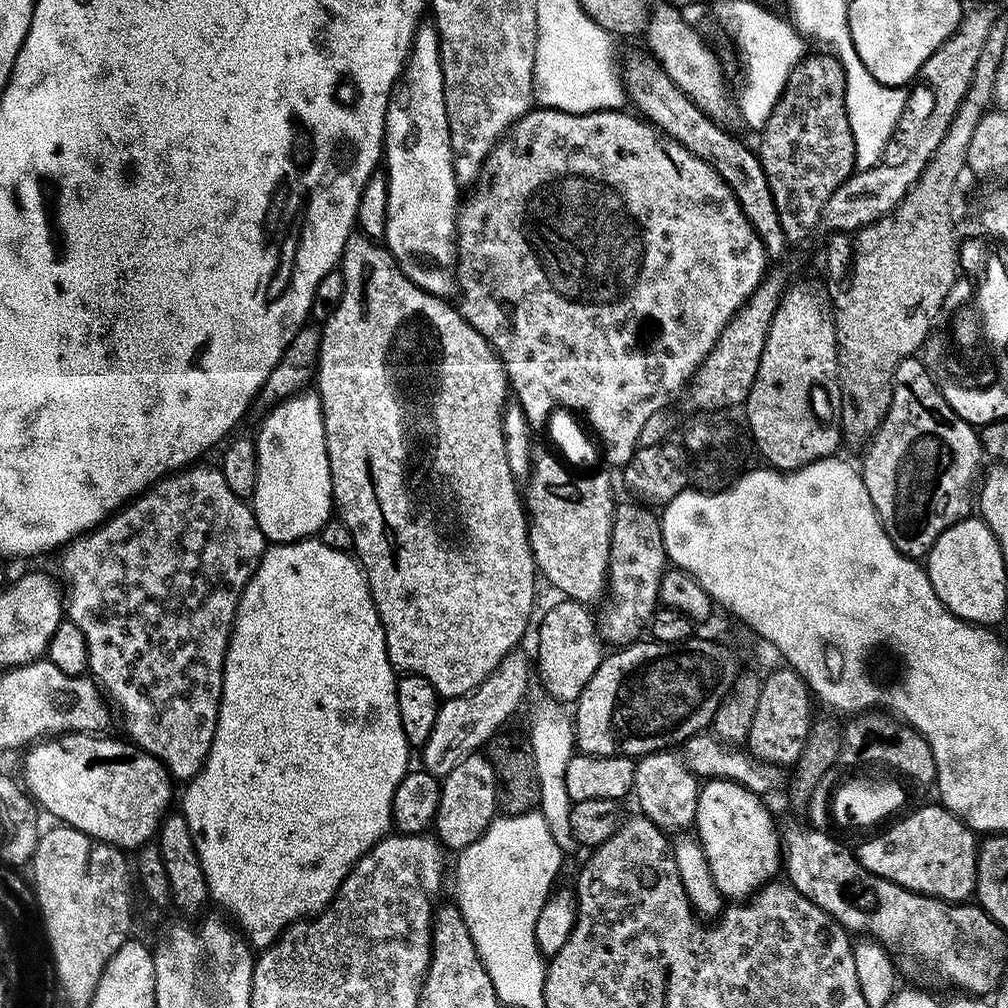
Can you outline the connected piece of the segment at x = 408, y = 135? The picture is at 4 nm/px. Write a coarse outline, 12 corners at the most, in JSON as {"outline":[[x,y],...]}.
{"outline":[[421,23],[384,119],[383,243],[444,298],[458,249],[440,39]]}

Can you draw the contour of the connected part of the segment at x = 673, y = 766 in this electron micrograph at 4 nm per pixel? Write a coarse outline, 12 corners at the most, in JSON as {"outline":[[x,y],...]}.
{"outline":[[672,750],[637,759],[632,796],[665,832],[695,825],[700,782]]}

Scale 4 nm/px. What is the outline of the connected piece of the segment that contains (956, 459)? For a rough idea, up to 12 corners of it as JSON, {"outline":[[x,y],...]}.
{"outline":[[919,355],[863,453],[890,542],[927,557],[969,515],[977,429]]}

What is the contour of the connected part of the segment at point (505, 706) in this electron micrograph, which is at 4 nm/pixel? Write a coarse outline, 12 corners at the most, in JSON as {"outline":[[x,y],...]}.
{"outline":[[513,650],[474,691],[445,699],[420,750],[443,778],[487,745],[528,692]]}

